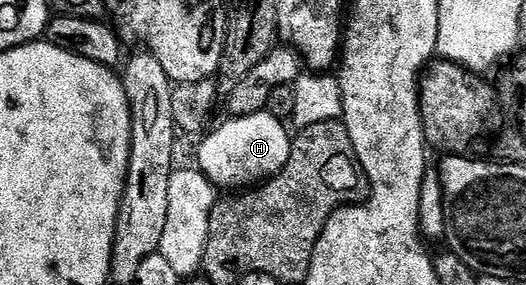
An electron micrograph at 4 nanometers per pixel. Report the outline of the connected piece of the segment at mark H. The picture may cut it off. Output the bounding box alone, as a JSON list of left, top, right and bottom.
[196,110,293,190]

